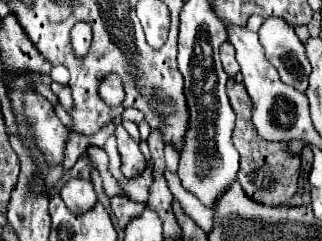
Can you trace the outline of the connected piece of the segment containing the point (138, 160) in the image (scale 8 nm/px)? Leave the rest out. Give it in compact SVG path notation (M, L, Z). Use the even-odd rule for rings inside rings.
M116 126L116 140L118 140L118 152L122 158L122 174L126 178L134 178L146 168L146 158L140 152L138 144L130 138L130 134L124 130L124 126Z

